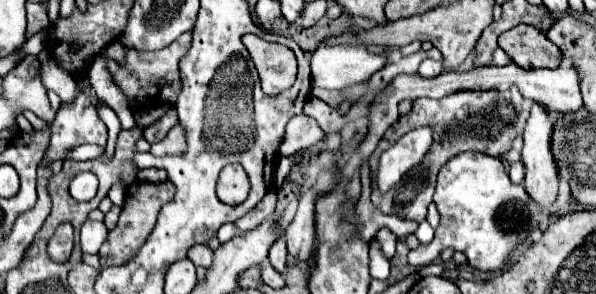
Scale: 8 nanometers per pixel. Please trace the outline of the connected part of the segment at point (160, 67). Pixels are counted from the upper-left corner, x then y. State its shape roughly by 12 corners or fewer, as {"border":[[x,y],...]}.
{"border":[[191,33],[159,51],[125,47],[125,63],[107,61],[131,111],[169,103],[183,89],[179,63]]}

